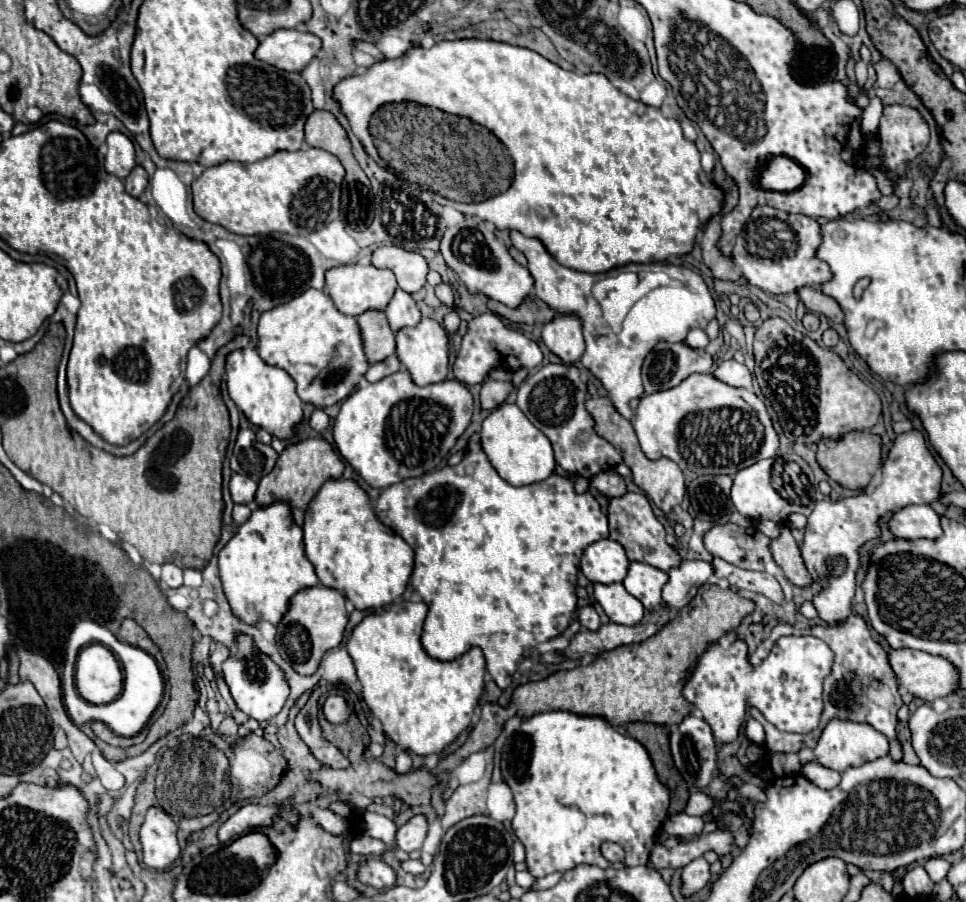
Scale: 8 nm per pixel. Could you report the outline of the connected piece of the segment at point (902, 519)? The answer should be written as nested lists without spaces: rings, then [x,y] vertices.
[[[917,504],[905,506],[893,512],[887,526],[895,538],[905,538],[905,540],[941,536],[939,516],[931,506],[917,506]]]

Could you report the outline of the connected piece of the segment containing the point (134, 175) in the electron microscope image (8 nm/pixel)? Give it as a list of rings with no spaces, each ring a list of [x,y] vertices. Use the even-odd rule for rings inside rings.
[[[137,166],[131,172],[131,176],[127,176],[127,180],[125,180],[125,192],[131,194],[133,198],[139,198],[143,194],[143,190],[147,188],[147,184],[149,184],[147,172],[141,166]]]

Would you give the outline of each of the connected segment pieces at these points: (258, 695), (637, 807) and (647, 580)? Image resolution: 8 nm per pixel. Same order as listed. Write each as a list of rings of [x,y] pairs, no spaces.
[[[247,636],[239,638],[235,650],[229,654],[229,660],[223,664],[223,674],[237,708],[257,722],[275,718],[289,696],[289,686],[283,670],[267,654],[261,654]]]
[[[559,710],[531,716],[521,722],[521,728],[503,746],[501,772],[505,784],[513,790],[517,812],[511,828],[525,846],[525,864],[531,876],[541,878],[553,872],[567,872],[579,864],[619,868],[621,864],[611,864],[603,858],[603,842],[615,842],[625,850],[623,866],[647,864],[655,846],[655,834],[667,818],[669,792],[659,784],[647,750],[637,740],[619,734],[603,718]]]
[[[631,562],[623,586],[643,604],[645,610],[653,610],[661,604],[661,588],[665,582],[667,574],[663,570],[641,562]]]

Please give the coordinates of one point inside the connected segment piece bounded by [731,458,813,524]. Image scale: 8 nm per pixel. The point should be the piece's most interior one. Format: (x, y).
(753, 495)

